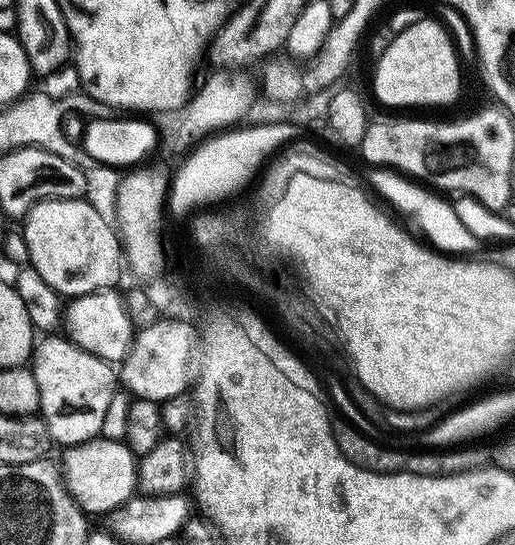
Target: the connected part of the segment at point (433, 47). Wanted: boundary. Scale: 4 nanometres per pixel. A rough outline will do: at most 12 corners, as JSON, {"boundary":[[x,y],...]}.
{"boundary":[[429,16],[376,59],[385,106],[445,106],[461,94],[449,34]]}

